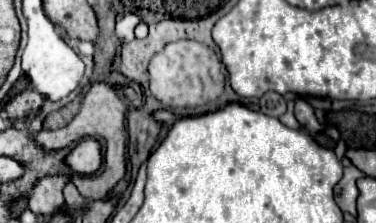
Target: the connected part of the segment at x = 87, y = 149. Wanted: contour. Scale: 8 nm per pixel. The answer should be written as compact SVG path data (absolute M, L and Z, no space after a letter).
M86 137L82 141L78 141L68 155L62 159L62 163L66 167L70 167L72 173L80 173L80 175L92 175L100 169L102 165L102 155L100 155L100 143L92 137Z

